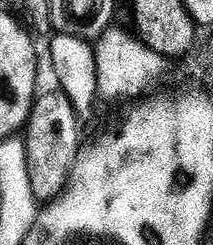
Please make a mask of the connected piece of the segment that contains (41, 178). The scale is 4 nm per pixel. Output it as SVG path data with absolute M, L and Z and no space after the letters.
M48 57L38 65L34 103L24 129L26 146L26 168L29 184L32 185L34 198L37 202L47 203L60 195L66 187L71 166L75 163L82 148L80 141L80 122L71 99L62 91L62 83L56 75L56 69Z

